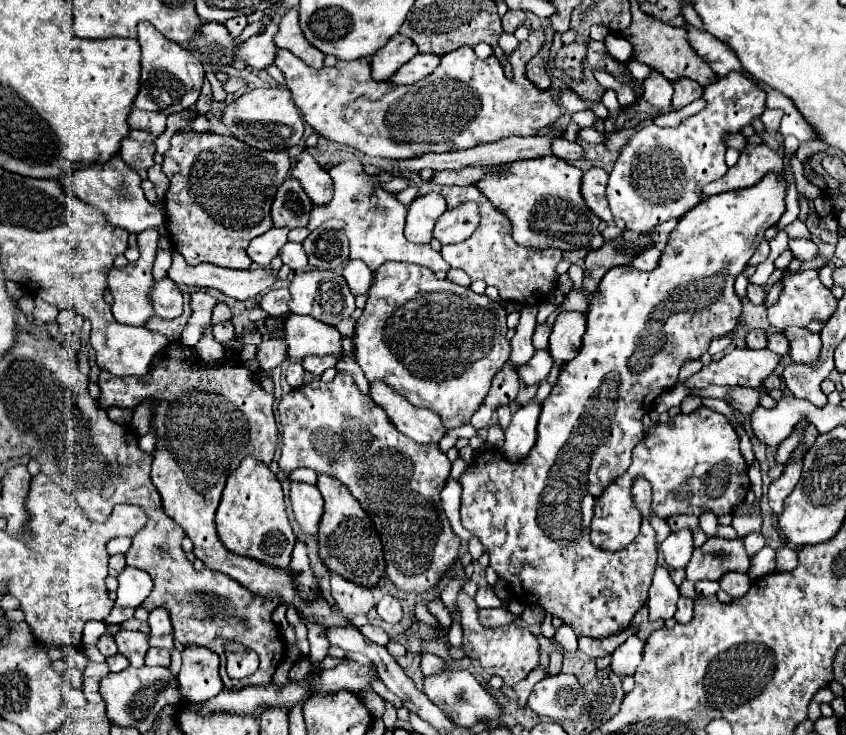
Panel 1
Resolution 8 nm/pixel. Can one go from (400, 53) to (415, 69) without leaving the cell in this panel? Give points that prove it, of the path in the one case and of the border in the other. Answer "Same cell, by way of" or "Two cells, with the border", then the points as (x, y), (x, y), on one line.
Two cells, with the border (391, 81), (391, 77), (402, 66), (404, 66), (404, 64), (407, 64), (412, 58), (414, 58), (414, 56), (416, 56), (416, 54), (419, 53)

